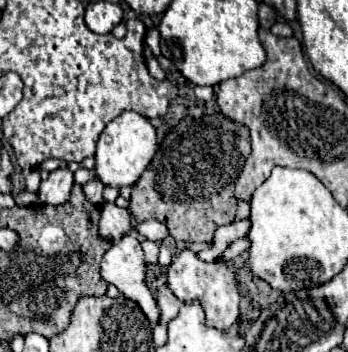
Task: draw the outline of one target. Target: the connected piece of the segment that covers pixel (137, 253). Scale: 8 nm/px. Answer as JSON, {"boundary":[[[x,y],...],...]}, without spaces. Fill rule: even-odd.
{"boundary":[[[124,234],[120,240],[116,240],[112,244],[112,248],[104,254],[102,258],[102,266],[100,266],[100,274],[102,278],[108,282],[108,284],[114,284],[128,300],[136,302],[142,312],[146,314],[146,318],[150,320],[150,326],[154,328],[156,322],[160,322],[160,308],[154,300],[154,294],[150,292],[150,288],[146,286],[144,282],[144,276],[146,276],[146,262],[144,262],[144,252],[140,248],[140,242],[136,236],[128,236]]]}

